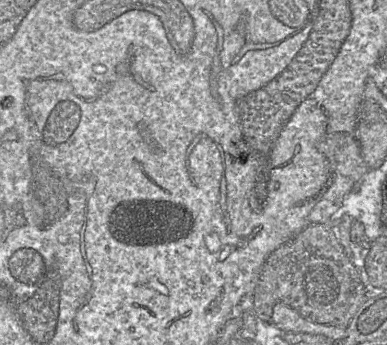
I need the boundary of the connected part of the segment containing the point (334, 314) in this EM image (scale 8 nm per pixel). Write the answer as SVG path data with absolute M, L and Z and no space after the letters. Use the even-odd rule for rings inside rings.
M309 224L267 257L253 300L256 316L265 322L271 321L274 306L283 303L311 322L345 328L367 298L361 271L346 254L333 228Z

